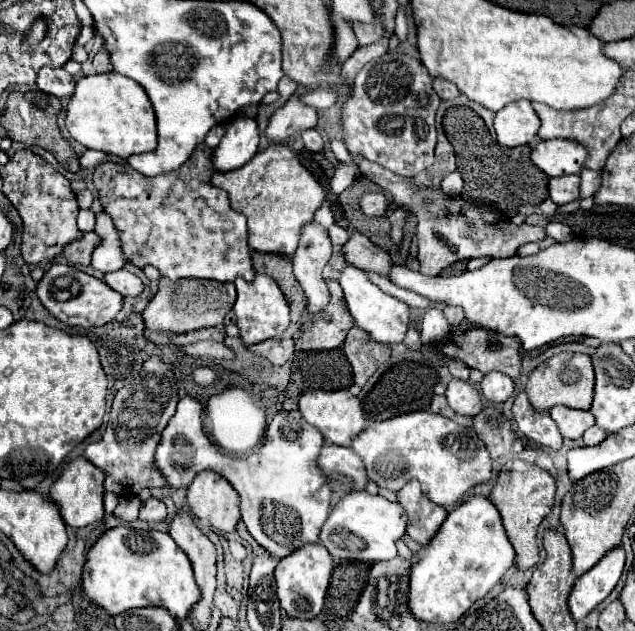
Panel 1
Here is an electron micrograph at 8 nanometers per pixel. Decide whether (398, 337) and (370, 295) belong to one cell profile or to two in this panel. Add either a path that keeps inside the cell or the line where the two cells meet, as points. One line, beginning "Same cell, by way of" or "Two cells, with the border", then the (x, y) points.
Same cell, by way of (397, 331)

